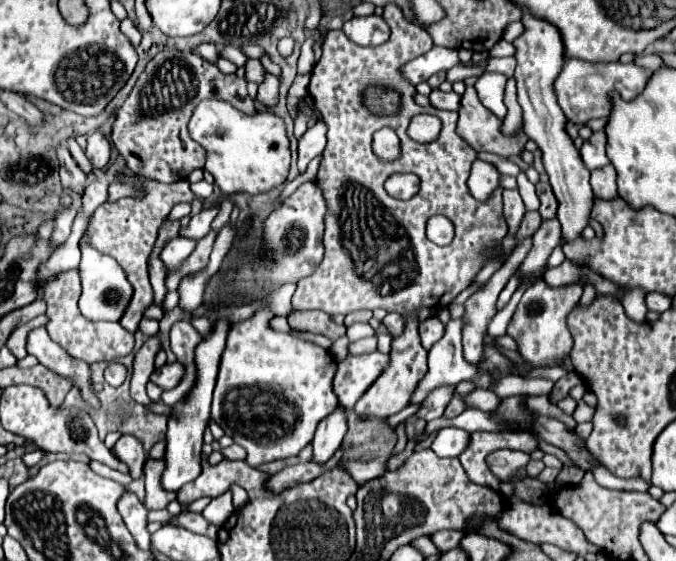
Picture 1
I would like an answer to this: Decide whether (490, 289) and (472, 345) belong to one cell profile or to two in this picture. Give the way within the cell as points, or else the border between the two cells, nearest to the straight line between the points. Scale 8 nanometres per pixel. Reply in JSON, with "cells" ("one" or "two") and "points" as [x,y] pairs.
{"cells":"one","points":[[479,317]]}

